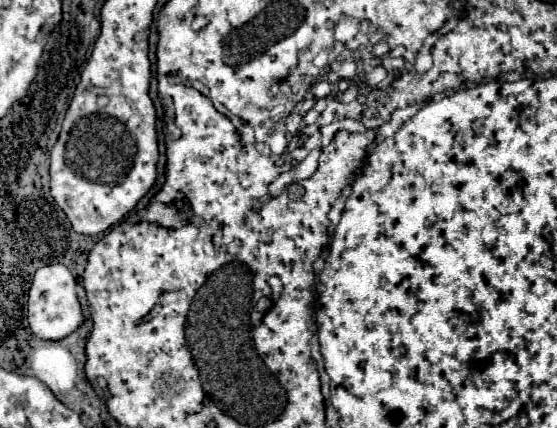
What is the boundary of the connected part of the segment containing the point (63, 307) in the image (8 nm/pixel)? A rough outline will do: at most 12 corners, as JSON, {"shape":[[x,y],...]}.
{"shape":[[69,268],[35,272],[27,320],[37,338],[61,340],[83,314]]}

